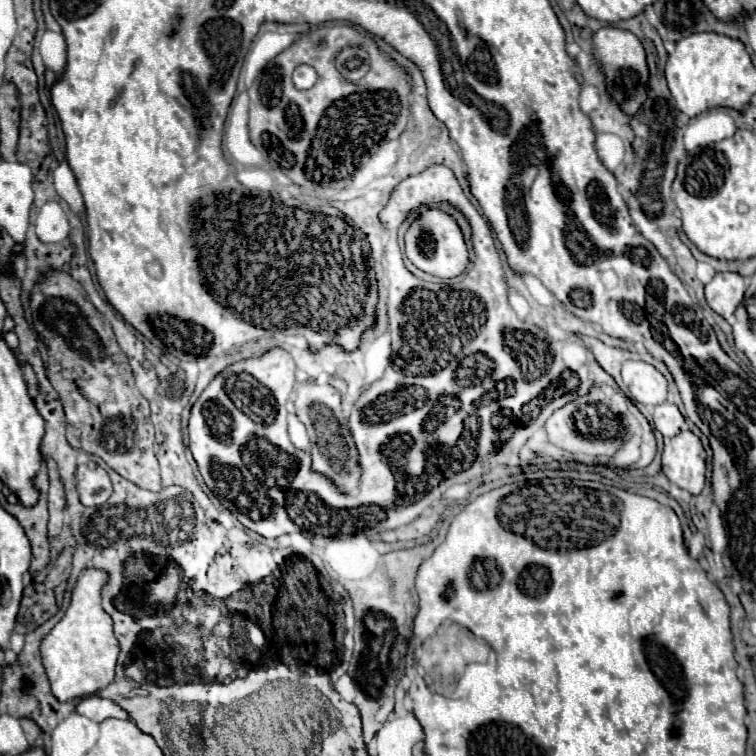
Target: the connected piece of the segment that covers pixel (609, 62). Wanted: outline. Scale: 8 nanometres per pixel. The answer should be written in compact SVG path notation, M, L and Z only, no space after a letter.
M607 26L607 28L601 28L593 36L593 44L595 44L595 52L599 54L599 62L603 64L605 76L607 76L609 94L621 104L621 108L625 108L625 112L629 114L637 112L637 108L645 102L647 78L649 78L647 64L645 64L645 50L641 42L631 32Z

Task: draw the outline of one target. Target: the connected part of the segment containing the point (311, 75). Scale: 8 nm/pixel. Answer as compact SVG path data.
M307 64L297 66L295 72L293 72L293 84L295 84L297 88L301 88L301 90L311 88L311 86L315 84L315 80L317 80L317 72L315 72L315 68L311 68L311 66L307 66Z

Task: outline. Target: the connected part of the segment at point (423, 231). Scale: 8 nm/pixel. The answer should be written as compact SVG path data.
M425 208L405 232L405 254L423 272L439 278L459 276L469 262L469 250L457 220L441 208Z

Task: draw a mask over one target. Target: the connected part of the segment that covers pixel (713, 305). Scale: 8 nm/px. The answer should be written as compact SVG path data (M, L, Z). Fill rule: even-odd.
M721 272L705 286L705 298L711 310L733 324L733 312L741 304L747 290L745 278L735 272Z

